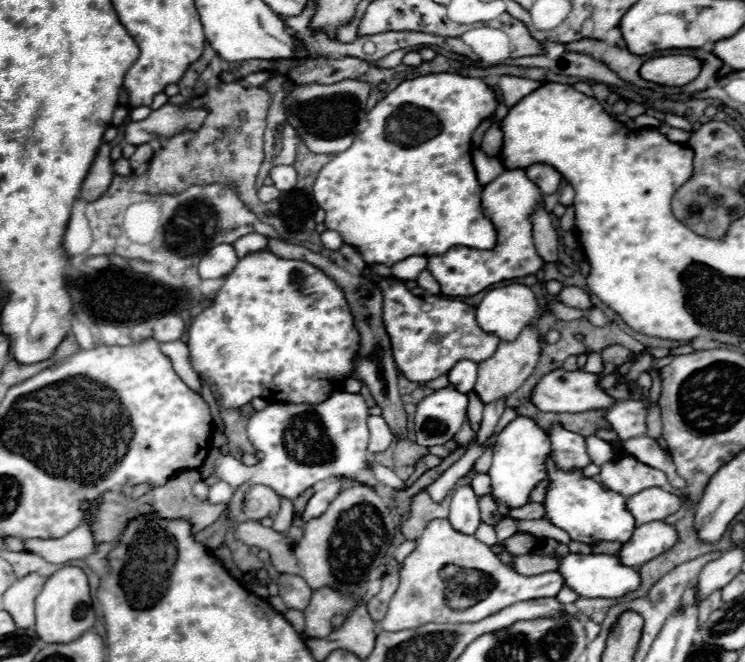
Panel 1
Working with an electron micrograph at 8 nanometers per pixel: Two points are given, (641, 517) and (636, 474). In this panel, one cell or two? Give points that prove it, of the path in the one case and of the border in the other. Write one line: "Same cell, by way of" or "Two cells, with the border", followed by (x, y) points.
Two cells, with the border (627, 498), (632, 497), (632, 495), (636, 495), (636, 493), (640, 493), (640, 491), (644, 491), (644, 489), (649, 488), (660, 488), (673, 491)

